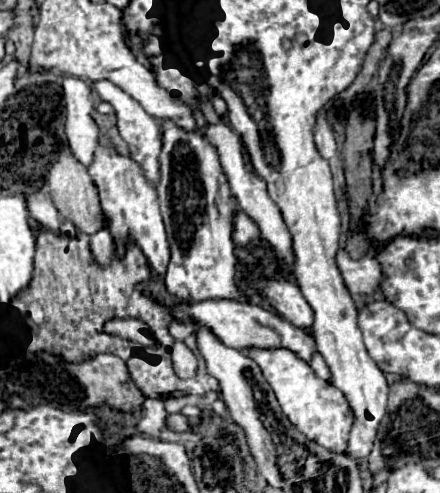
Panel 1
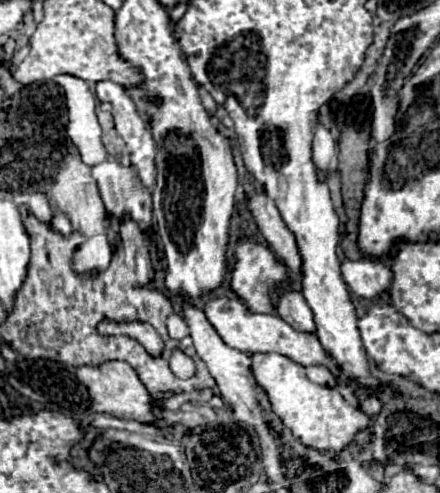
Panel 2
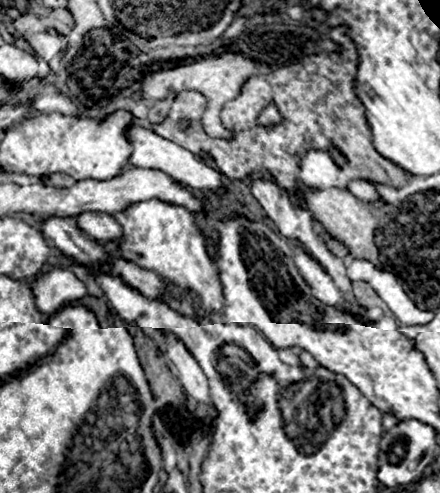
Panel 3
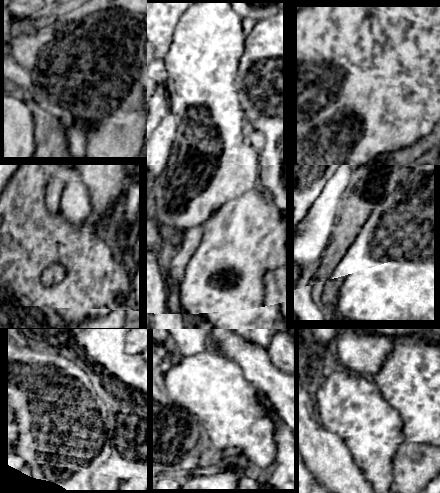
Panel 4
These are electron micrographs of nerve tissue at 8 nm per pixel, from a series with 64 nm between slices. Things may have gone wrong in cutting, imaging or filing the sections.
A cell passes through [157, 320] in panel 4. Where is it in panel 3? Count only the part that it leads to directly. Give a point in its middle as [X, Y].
[149, 149]

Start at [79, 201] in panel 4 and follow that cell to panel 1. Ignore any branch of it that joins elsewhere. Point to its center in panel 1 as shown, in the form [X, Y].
[102, 245]

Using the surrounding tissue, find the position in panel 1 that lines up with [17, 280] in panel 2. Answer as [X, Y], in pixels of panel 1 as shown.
[17, 280]

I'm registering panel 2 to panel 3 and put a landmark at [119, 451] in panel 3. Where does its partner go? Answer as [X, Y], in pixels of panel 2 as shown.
[419, 124]

